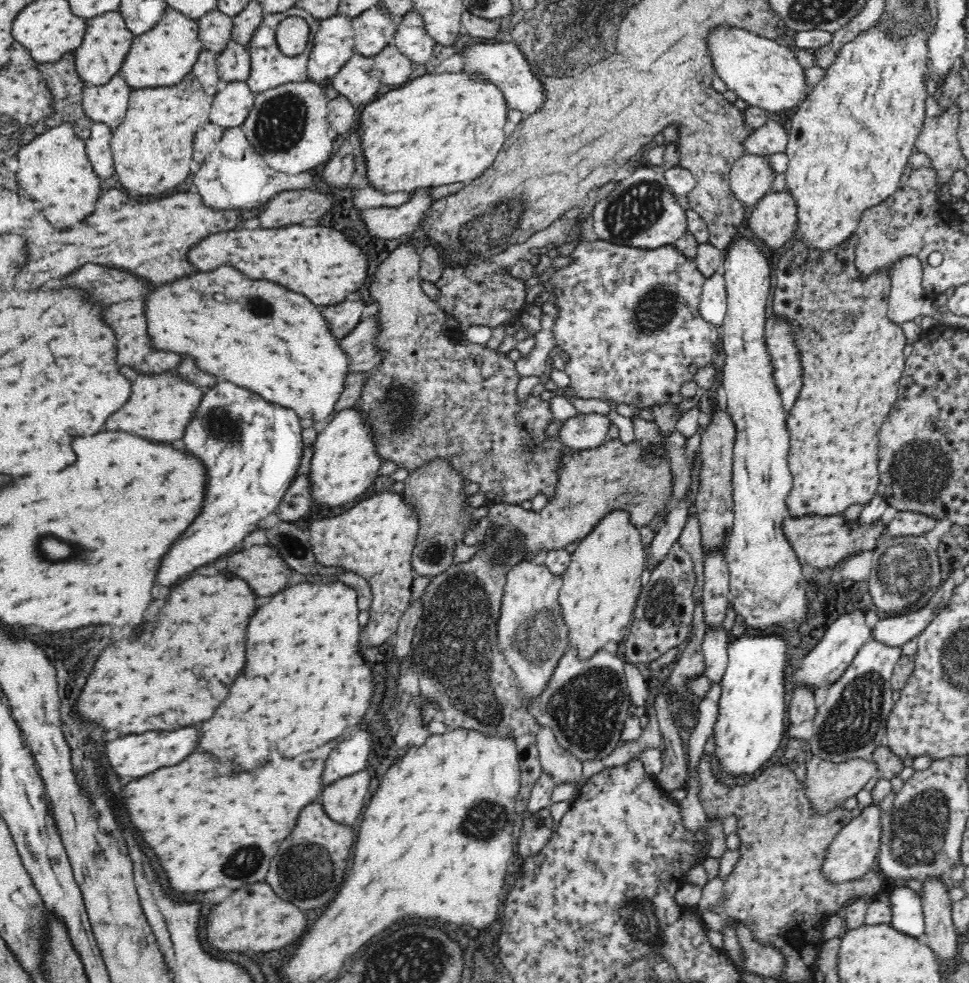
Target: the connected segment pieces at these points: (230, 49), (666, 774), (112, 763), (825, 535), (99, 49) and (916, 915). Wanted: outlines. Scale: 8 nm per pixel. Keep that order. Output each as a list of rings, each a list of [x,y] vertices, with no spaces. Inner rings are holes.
[[[231,39],[216,58],[217,74],[223,85],[233,81],[245,82],[249,78],[251,63],[247,45]]]
[[[661,692],[655,698],[654,708],[659,722],[659,730],[662,732],[662,769],[657,775],[656,781],[666,792],[686,790],[688,770],[687,755],[682,740],[680,729],[674,722],[672,710],[670,710],[669,698]]]
[[[180,728],[174,732],[146,732],[140,736],[130,734],[130,736],[109,737],[104,745],[104,758],[119,780],[125,776],[130,776],[132,780],[139,779],[158,768],[182,762],[196,748],[198,738],[200,738],[198,728]]]
[[[818,515],[802,518],[784,518],[783,534],[786,541],[794,550],[799,564],[808,565],[812,568],[828,569],[844,561],[849,555],[857,551],[870,551],[877,545],[877,541],[883,536],[885,527],[882,522],[874,526],[858,526],[848,524],[842,515],[830,515],[821,517]]]
[[[118,11],[104,13],[98,18],[88,20],[86,24],[88,24],[86,38],[84,38],[82,46],[78,46],[78,50],[74,50],[74,56],[76,56],[75,70],[86,86],[104,85],[110,78],[114,77],[114,74],[120,72],[124,56],[128,54],[128,50],[134,42],[134,34],[128,32],[126,23]]]
[[[906,885],[892,888],[889,901],[892,927],[914,938],[925,934],[925,920],[919,892]]]

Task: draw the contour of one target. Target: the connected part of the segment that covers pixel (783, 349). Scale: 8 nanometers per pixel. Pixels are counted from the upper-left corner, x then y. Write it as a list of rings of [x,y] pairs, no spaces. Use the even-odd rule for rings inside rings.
[[[768,318],[764,328],[764,343],[770,355],[772,377],[782,399],[782,409],[788,412],[794,406],[802,386],[802,369],[798,349],[790,335],[790,325]]]

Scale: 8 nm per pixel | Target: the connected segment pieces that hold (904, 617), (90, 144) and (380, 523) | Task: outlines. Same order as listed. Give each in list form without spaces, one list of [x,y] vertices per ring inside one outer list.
[[[936,599],[910,614],[902,612],[880,619],[871,630],[870,638],[886,647],[901,647],[909,640],[916,639],[933,619],[934,604],[936,604]]]
[[[93,123],[89,136],[84,140],[86,154],[90,164],[94,166],[94,173],[100,178],[108,178],[114,174],[114,162],[110,154],[110,138],[112,129],[104,123]]]
[[[384,491],[362,499],[341,515],[318,519],[307,532],[316,561],[324,567],[350,571],[362,577],[372,591],[368,622],[362,626],[360,646],[378,646],[392,639],[404,610],[410,606],[413,585],[411,553],[419,523],[402,494]]]

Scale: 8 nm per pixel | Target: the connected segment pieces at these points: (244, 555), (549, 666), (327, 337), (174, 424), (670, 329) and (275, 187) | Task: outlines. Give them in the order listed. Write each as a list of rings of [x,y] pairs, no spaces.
[[[256,545],[244,552],[232,553],[226,564],[228,572],[246,580],[256,596],[277,594],[292,578],[292,569],[270,545]]]
[[[522,561],[506,574],[500,616],[496,626],[496,646],[520,681],[522,699],[538,696],[552,676],[552,670],[565,654],[568,629],[562,621],[558,595],[562,577],[553,575],[546,565]]]
[[[220,266],[212,272],[192,274],[172,284],[162,284],[148,294],[144,304],[148,335],[156,351],[190,356],[200,370],[248,388],[268,402],[293,410],[301,420],[320,425],[330,420],[334,404],[344,390],[348,357],[338,347],[338,339],[330,335],[328,324],[318,308],[302,294],[290,292],[270,281],[250,280],[236,268]]]
[[[122,366],[120,370],[122,370],[122,376],[132,382],[132,394],[126,406],[114,412],[102,430],[124,430],[130,434],[140,432],[140,436],[150,438],[150,442],[170,444],[174,440],[180,440],[188,420],[194,416],[194,410],[202,400],[204,391],[194,383],[188,384],[188,381],[180,380],[180,377],[174,376],[172,372],[142,376],[130,370],[130,366]]]
[[[597,239],[594,242],[580,241],[572,252],[570,252],[570,264],[556,268],[547,282],[550,284],[552,291],[552,300],[546,308],[552,313],[553,328],[552,337],[554,337],[554,348],[560,350],[560,354],[556,354],[558,358],[564,356],[564,373],[570,379],[569,386],[572,386],[576,394],[580,398],[598,398],[604,402],[614,402],[619,404],[633,404],[637,408],[648,408],[654,405],[678,405],[682,402],[682,387],[687,382],[692,381],[694,374],[700,368],[711,364],[714,354],[716,354],[716,345],[718,339],[721,338],[720,328],[705,322],[699,311],[699,300],[702,294],[703,284],[706,278],[696,268],[695,259],[688,259],[684,255],[678,253],[678,249],[674,245],[659,246],[657,249],[639,249],[631,246],[618,246],[611,242]]]
[[[240,127],[225,129],[218,148],[214,154],[206,158],[200,170],[192,176],[192,184],[196,186],[198,194],[202,196],[204,204],[214,210],[237,210],[254,208],[264,204],[272,196],[283,191],[310,189],[316,182],[312,174],[301,173],[296,175],[282,174],[272,170],[262,155],[248,142],[244,131]]]

